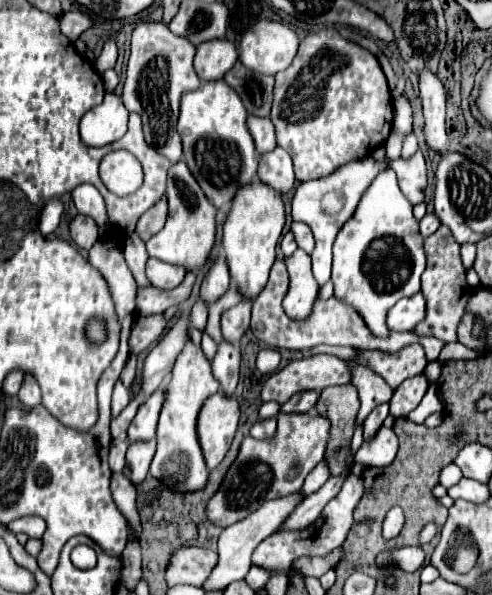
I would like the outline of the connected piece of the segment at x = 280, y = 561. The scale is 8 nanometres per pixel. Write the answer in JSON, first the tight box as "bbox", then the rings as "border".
{"bbox":[252,482,362,574],"border":[[[346,482],[340,494],[334,500],[330,500],[326,512],[322,512],[322,516],[310,528],[304,528],[302,532],[276,532],[274,536],[262,540],[262,544],[258,544],[258,548],[252,554],[252,564],[268,568],[272,574],[286,574],[295,559],[302,556],[322,556],[338,548],[346,538],[346,532],[354,524],[352,512],[360,496],[362,496],[362,482]]]}

